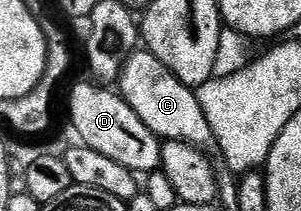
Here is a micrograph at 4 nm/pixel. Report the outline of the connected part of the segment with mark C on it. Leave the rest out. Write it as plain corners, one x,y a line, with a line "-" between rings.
142,48
127,57
122,65
120,93
132,112
136,112
136,116
140,116
140,120
144,120
146,127
160,140
186,142
189,146
199,148
209,147
213,143
212,128
208,128
208,120
200,108
197,93
184,85
149,50

